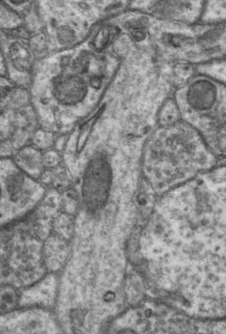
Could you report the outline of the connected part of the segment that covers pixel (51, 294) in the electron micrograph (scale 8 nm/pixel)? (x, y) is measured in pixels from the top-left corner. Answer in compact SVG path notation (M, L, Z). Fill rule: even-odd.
M59 273L46 275L29 287L18 291L17 308L41 307L53 310L58 293Z

